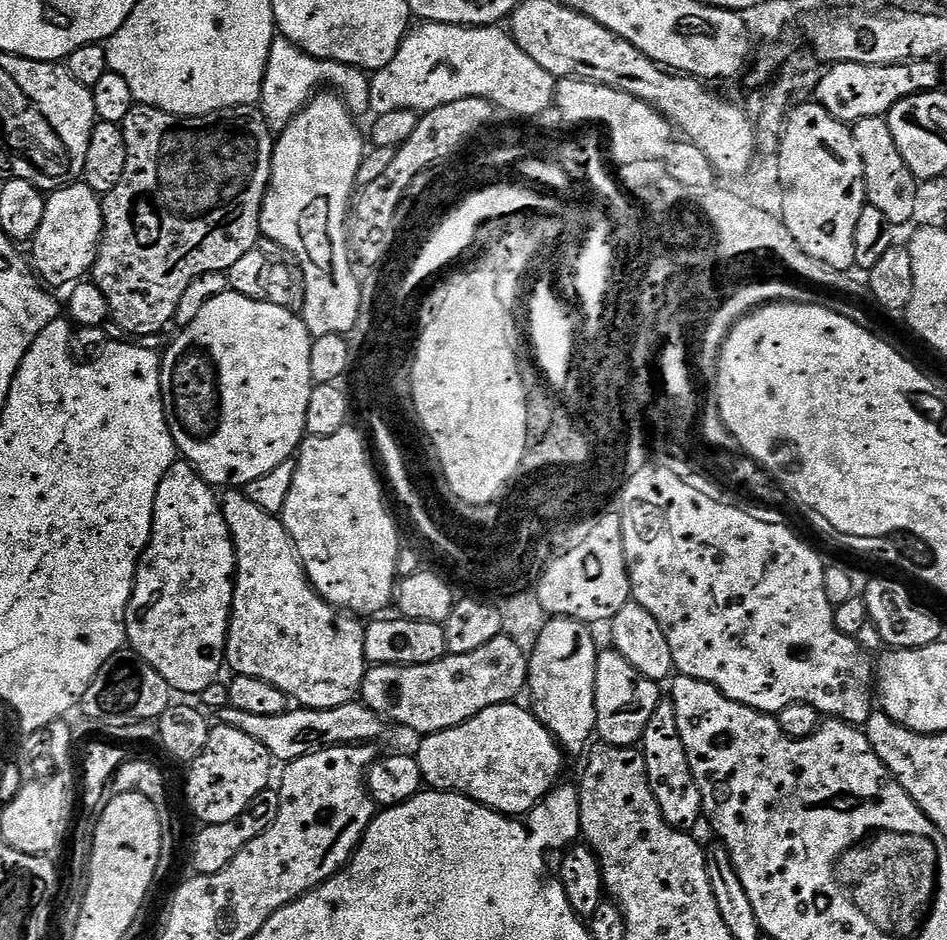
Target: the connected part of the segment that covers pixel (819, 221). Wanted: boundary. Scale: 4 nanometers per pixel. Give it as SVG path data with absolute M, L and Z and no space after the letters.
M809 102L799 104L788 116L788 121L780 143L780 208L778 215L785 233L792 235L792 244L802 246L810 258L834 266L834 270L852 270L856 268L854 258L854 230L858 226L858 214L862 214L866 197L864 195L864 171L862 158L858 155L858 146L854 146L854 134L843 120L834 118L830 110L821 104Z

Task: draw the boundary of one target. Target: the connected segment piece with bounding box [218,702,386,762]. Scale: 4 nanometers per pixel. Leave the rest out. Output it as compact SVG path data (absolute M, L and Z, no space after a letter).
M363 702L343 704L337 708L293 707L282 714L246 714L231 706L224 706L218 718L220 724L242 730L262 742L271 754L273 761L287 762L297 760L320 748L333 748L336 744L367 744L376 742L386 728L385 721Z

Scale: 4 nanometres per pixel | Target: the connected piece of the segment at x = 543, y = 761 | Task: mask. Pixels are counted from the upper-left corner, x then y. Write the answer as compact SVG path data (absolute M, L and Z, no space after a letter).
M509 702L499 704L498 706L490 706L486 710L482 710L482 714L478 714L474 718L470 718L466 722L462 722L458 726L454 726L450 730L442 730L441 732L430 732L423 737L424 740L420 744L420 749L414 752L416 761L420 763L420 772L424 776L424 784L429 789L437 792L458 792L461 796L469 796L470 799L476 800L480 804L485 804L486 807L492 808L495 812L502 812L506 816L513 818L523 817L525 814L532 811L532 807L539 804L553 788L561 783L560 771L564 768L565 753L562 751L556 739L552 737L552 732L542 721L538 719L536 713L529 710L527 707L519 708L519 703Z

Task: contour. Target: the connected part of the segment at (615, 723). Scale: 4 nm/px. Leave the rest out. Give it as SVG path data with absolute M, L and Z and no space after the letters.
M615 650L601 651L596 657L596 681L594 682L594 710L596 711L596 731L597 737L601 736L603 743L610 748L635 748L643 741L646 734L646 726L650 723L650 718L654 715L654 710L658 710L662 693L661 685L657 681L646 678L622 658L622 654Z

